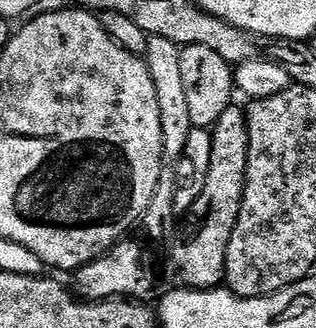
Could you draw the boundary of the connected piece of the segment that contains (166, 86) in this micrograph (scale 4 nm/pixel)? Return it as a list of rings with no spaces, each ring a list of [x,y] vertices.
[[[150,35],[143,56],[147,69],[151,73],[151,81],[155,81],[155,97],[159,97],[159,121],[163,121],[163,161],[159,173],[159,185],[155,189],[155,197],[151,201],[151,205],[145,210],[143,220],[143,228],[145,227],[146,233],[149,234],[149,239],[153,242],[158,256],[152,255],[143,244],[136,243],[133,237],[114,243],[104,255],[93,259],[84,267],[77,268],[72,276],[72,279],[74,278],[72,286],[75,288],[76,294],[86,301],[118,297],[153,301],[166,290],[165,267],[161,264],[161,259],[168,260],[171,255],[167,240],[174,230],[173,202],[175,193],[173,190],[177,176],[177,163],[183,157],[183,149],[187,146],[187,137],[194,127],[187,110],[187,96],[183,94],[183,76],[179,70],[180,56],[181,48],[175,41],[167,41],[167,37],[158,35]]]

